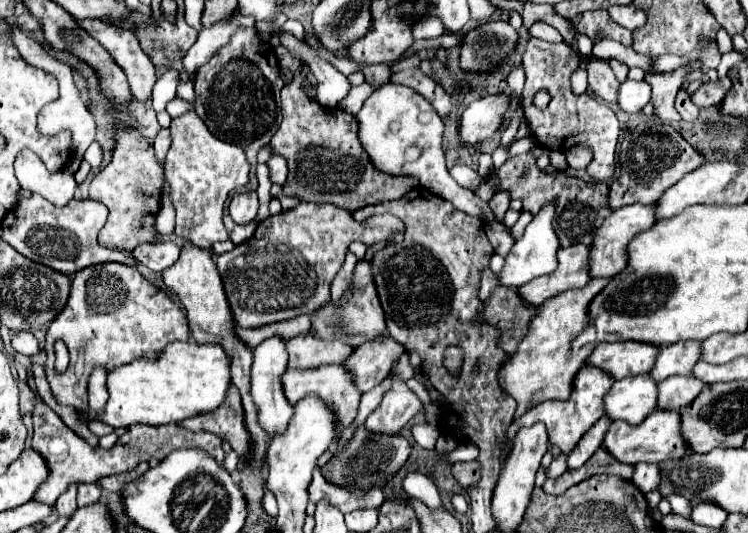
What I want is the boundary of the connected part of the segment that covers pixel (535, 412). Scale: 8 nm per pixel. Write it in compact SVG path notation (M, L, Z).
M583 365L577 373L577 381L575 381L575 389L573 389L571 397L567 401L543 401L543 403L535 405L533 409L529 409L519 421L511 423L511 427L507 429L509 441L515 437L515 433L521 425L533 425L537 421L543 421L549 431L549 441L555 443L563 453L569 453L579 443L579 439L585 435L585 431L589 431L593 427L593 423L605 415L603 399L609 393L613 383L615 383L615 379L607 371L603 371L595 365Z

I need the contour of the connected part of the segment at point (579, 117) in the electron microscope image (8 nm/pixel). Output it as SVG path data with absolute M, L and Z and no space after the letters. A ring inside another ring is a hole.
M531 37L523 53L525 113L529 117L529 125L537 139L537 145L543 145L551 151L567 151L569 147L577 143L589 145L593 149L593 161L587 165L587 173L597 181L605 181L615 171L615 145L617 145L617 135L619 135L619 121L607 105L593 101L589 95L577 97L571 93L569 75L577 69L577 63L579 63L579 53L573 45L565 41L547 43L547 41ZM539 89L547 89L551 93L551 103L545 109L531 107L533 95Z

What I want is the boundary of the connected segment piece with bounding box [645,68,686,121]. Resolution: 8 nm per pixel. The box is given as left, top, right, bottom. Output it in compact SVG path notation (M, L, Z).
M678 68L665 73L645 73L645 81L653 87L653 103L655 103L655 115L659 115L665 121L679 121L679 113L673 107L675 95L679 87L683 85L683 75L686 69Z

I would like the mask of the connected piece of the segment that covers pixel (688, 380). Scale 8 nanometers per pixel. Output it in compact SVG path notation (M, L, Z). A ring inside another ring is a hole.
M693 375L669 377L659 383L657 407L679 411L681 407L689 405L689 401L693 401L697 397L697 393L701 393L705 387L707 387L707 383Z

